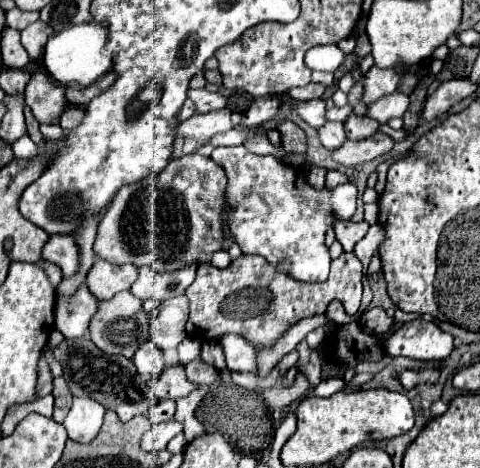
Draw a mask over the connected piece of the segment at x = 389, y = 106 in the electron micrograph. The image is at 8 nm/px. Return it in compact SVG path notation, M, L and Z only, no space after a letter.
M392 93L392 95L386 95L380 101L372 103L368 107L368 117L376 119L380 123L388 123L394 117L402 117L404 111L408 109L408 105L410 105L408 95L404 95L404 93Z

